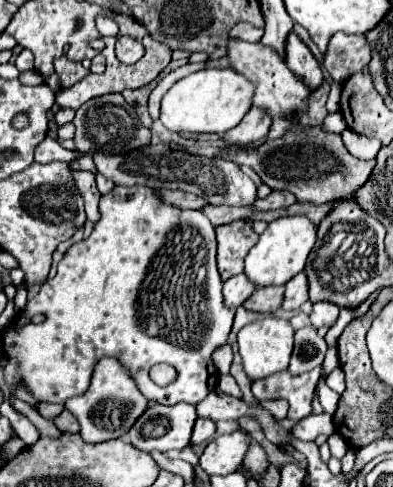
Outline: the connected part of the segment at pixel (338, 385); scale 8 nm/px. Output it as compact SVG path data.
M334 368L334 370L328 374L326 384L328 384L334 392L342 394L342 392L344 392L344 372L342 372L340 368Z

